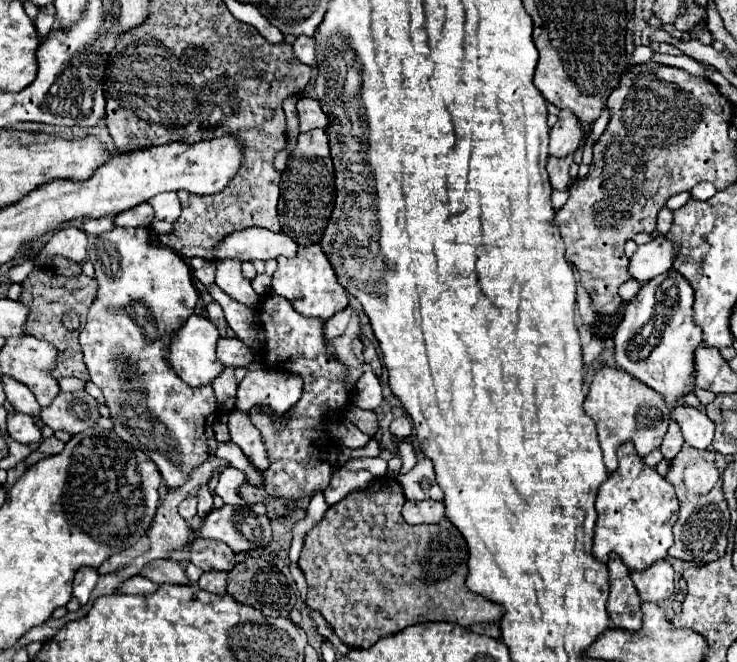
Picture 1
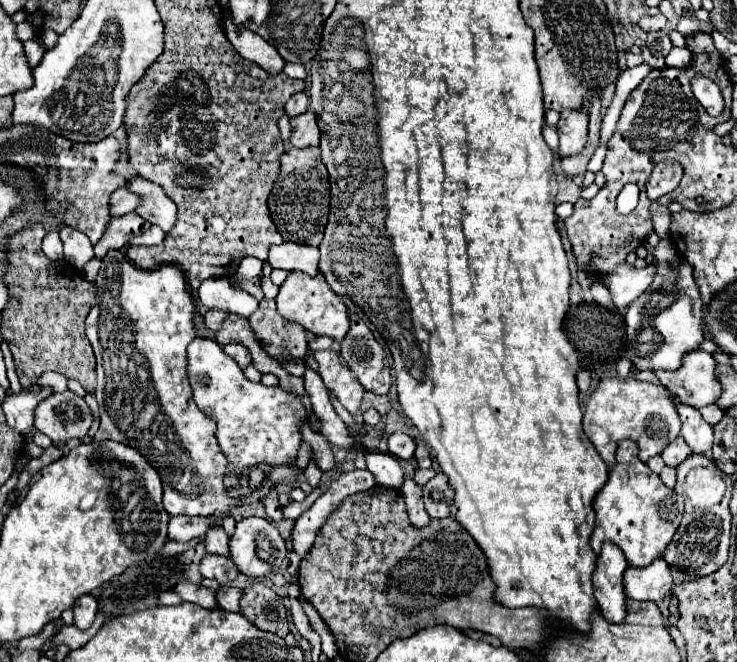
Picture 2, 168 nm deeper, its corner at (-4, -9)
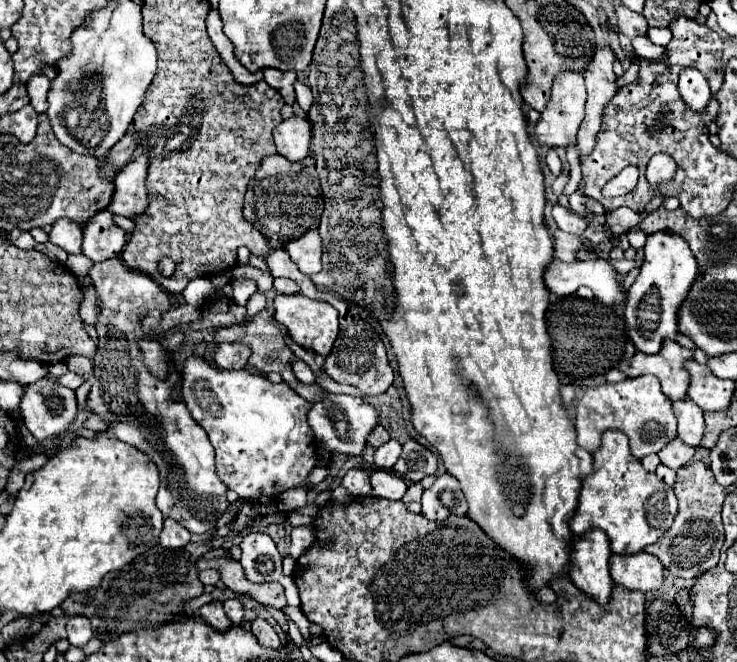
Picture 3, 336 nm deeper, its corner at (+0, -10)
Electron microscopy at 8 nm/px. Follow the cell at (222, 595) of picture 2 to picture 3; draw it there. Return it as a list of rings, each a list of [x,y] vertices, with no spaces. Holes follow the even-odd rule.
[[[233,598],[233,600],[225,600],[223,606],[225,606],[225,614],[231,618],[231,622],[233,622],[235,626],[243,624],[243,616],[245,616],[245,612],[243,612],[243,604],[241,604],[237,598]]]

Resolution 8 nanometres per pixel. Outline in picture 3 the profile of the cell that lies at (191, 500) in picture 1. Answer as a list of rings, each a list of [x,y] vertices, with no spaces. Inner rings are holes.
[[[167,518],[165,526],[161,530],[161,536],[159,536],[159,546],[179,548],[179,546],[185,546],[187,542],[191,542],[191,534],[187,534],[187,530],[183,526],[179,526],[179,522]]]

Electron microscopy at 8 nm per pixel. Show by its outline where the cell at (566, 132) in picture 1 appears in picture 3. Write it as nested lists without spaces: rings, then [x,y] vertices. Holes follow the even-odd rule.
[[[563,70],[563,74],[555,76],[555,82],[551,86],[551,98],[547,102],[547,108],[541,112],[539,122],[535,124],[535,134],[541,144],[545,146],[567,146],[577,140],[579,124],[585,116],[585,84],[581,72]]]

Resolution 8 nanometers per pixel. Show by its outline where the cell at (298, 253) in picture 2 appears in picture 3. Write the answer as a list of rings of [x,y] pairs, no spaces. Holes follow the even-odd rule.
[[[309,230],[299,240],[293,240],[285,246],[291,260],[299,266],[299,270],[307,276],[321,270],[321,254],[323,254],[323,242],[319,236],[319,230]]]

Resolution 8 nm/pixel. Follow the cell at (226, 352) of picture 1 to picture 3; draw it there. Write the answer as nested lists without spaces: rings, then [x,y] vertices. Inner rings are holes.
[[[223,342],[217,346],[215,364],[225,370],[239,370],[239,368],[245,368],[249,356],[251,356],[251,350],[241,342]]]

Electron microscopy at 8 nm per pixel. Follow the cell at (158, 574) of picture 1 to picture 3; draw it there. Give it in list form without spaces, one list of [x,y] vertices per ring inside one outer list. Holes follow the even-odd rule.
[[[211,602],[211,604],[205,604],[201,610],[201,616],[203,620],[213,626],[215,630],[229,630],[233,626],[233,622],[227,618],[227,614],[223,612],[223,604],[221,602]]]

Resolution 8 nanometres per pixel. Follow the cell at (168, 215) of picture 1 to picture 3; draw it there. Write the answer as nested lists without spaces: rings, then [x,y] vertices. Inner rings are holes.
[[[139,154],[135,160],[123,166],[121,174],[115,180],[115,194],[109,206],[113,214],[135,218],[147,208],[147,188],[145,188],[147,168],[149,158],[145,154]]]

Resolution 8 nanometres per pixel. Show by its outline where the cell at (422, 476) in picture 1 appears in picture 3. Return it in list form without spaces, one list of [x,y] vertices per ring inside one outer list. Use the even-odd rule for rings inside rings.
[[[441,474],[431,488],[423,492],[423,516],[429,520],[445,520],[449,516],[467,514],[467,502],[459,488],[459,480]]]

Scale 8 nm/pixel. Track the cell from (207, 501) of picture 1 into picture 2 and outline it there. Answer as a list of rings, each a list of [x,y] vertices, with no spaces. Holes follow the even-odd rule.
[[[219,525],[211,527],[211,529],[207,531],[203,543],[205,543],[205,547],[207,547],[209,553],[217,553],[217,555],[225,555],[225,557],[229,557],[229,551],[227,551],[229,537],[227,537],[227,533],[223,531],[223,527],[219,527]]]

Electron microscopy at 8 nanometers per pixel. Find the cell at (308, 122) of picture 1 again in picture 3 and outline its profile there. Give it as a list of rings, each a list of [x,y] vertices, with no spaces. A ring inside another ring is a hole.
[[[293,116],[273,130],[273,140],[279,156],[285,156],[289,162],[299,162],[309,156],[311,126],[303,116]]]

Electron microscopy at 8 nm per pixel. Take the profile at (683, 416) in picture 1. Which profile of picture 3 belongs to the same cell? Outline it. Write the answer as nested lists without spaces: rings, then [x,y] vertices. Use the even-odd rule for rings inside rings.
[[[691,400],[673,402],[673,410],[675,410],[677,422],[679,422],[677,436],[689,446],[699,446],[699,442],[703,438],[703,432],[705,432],[703,410]]]

